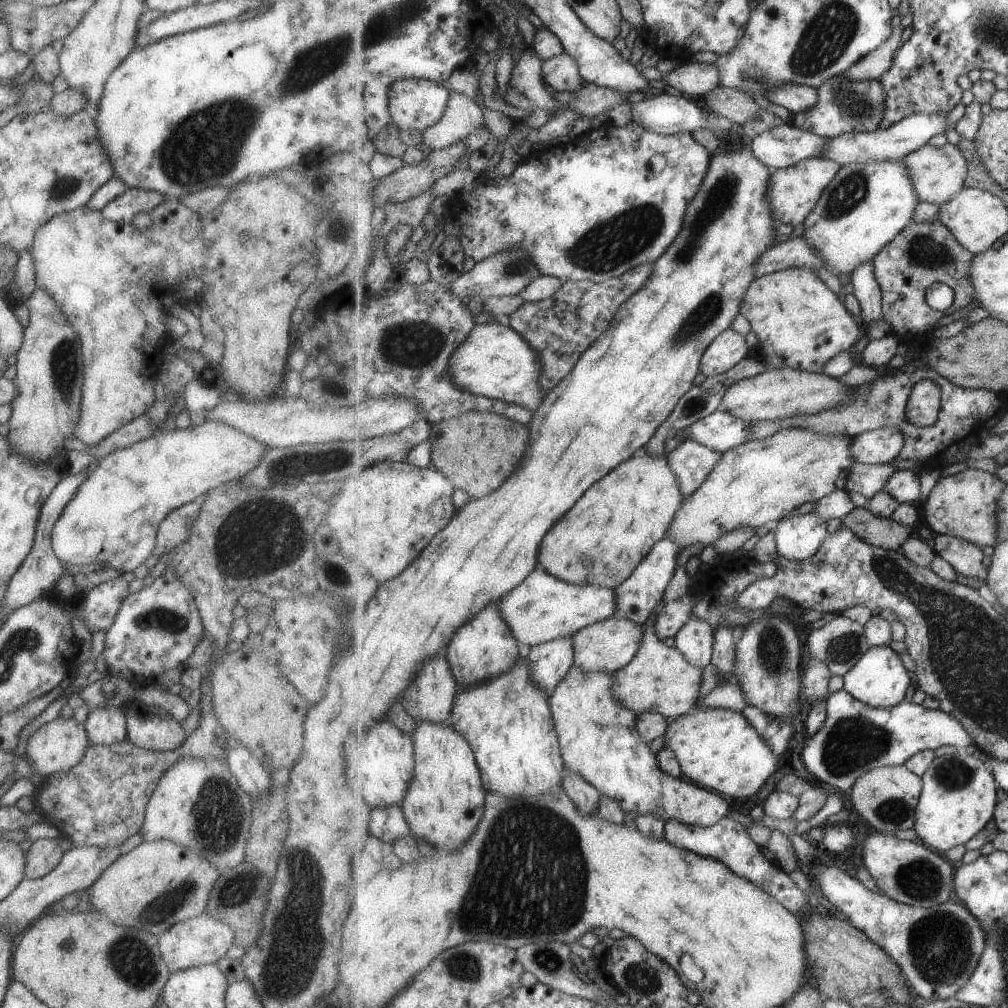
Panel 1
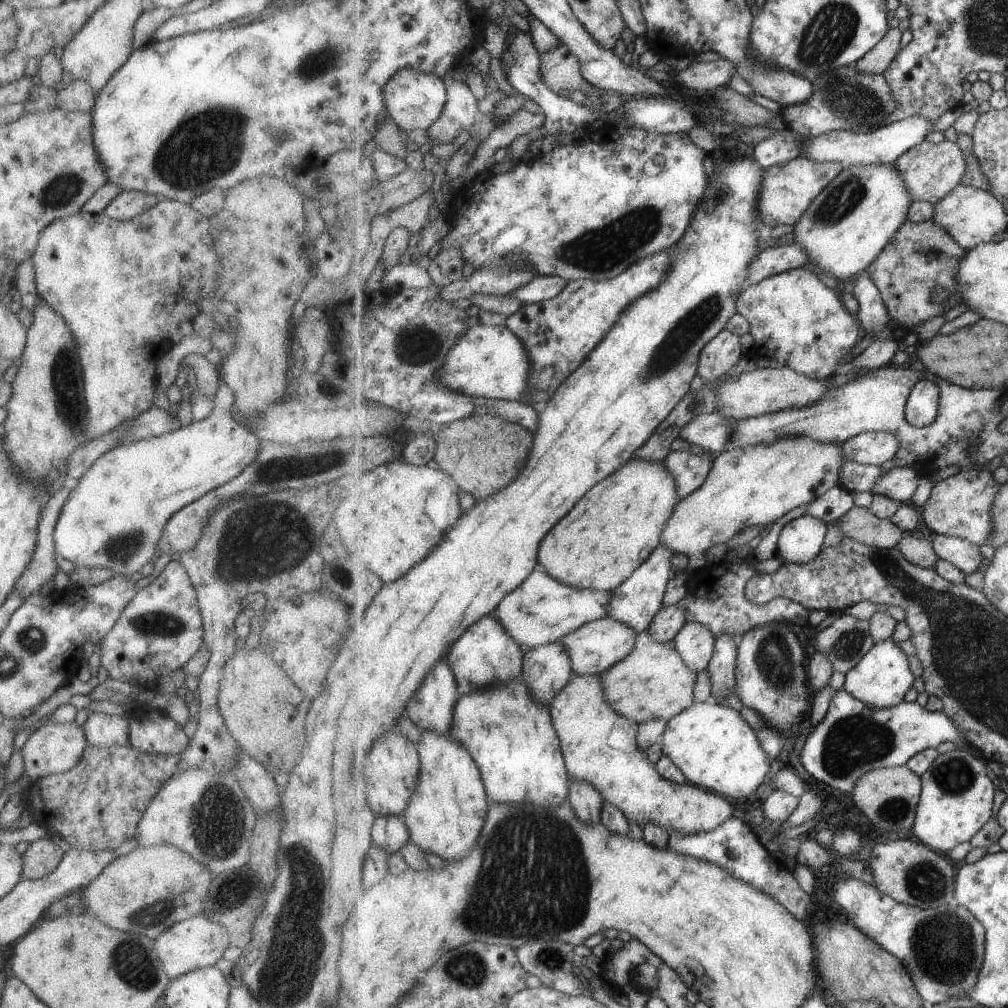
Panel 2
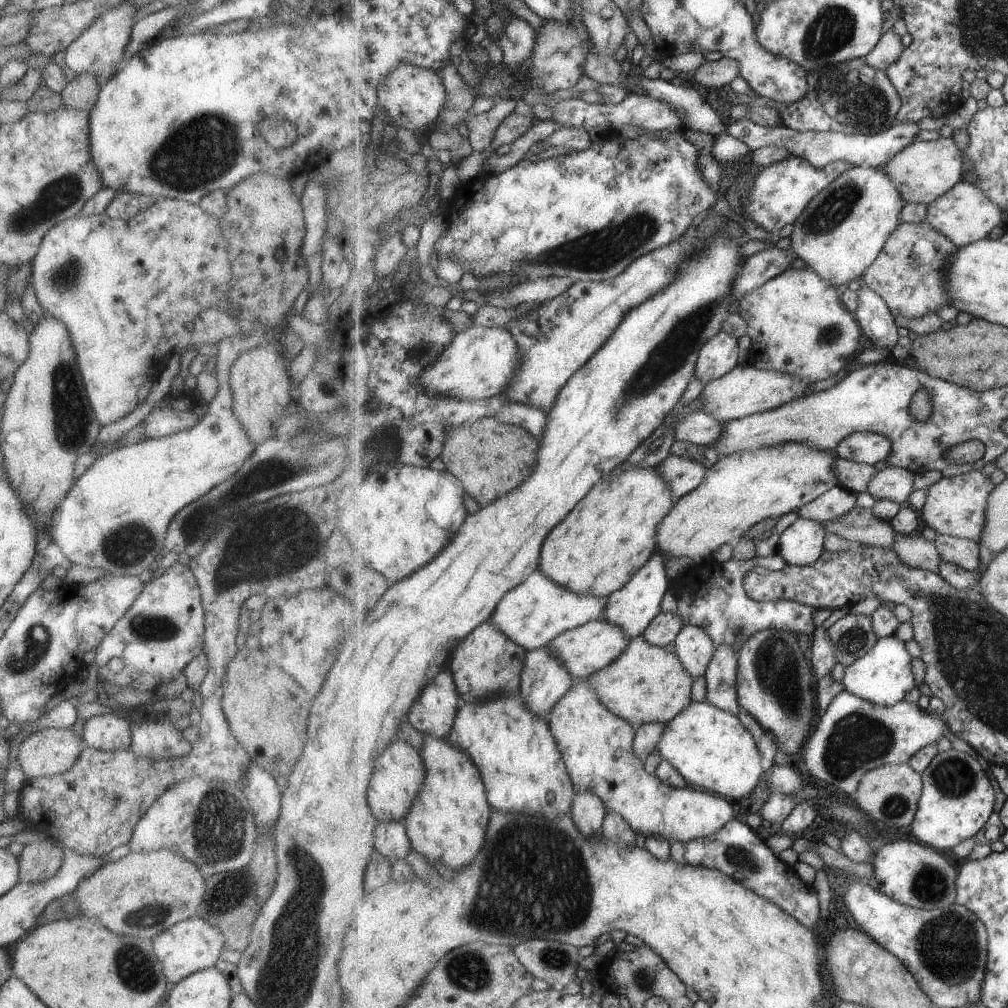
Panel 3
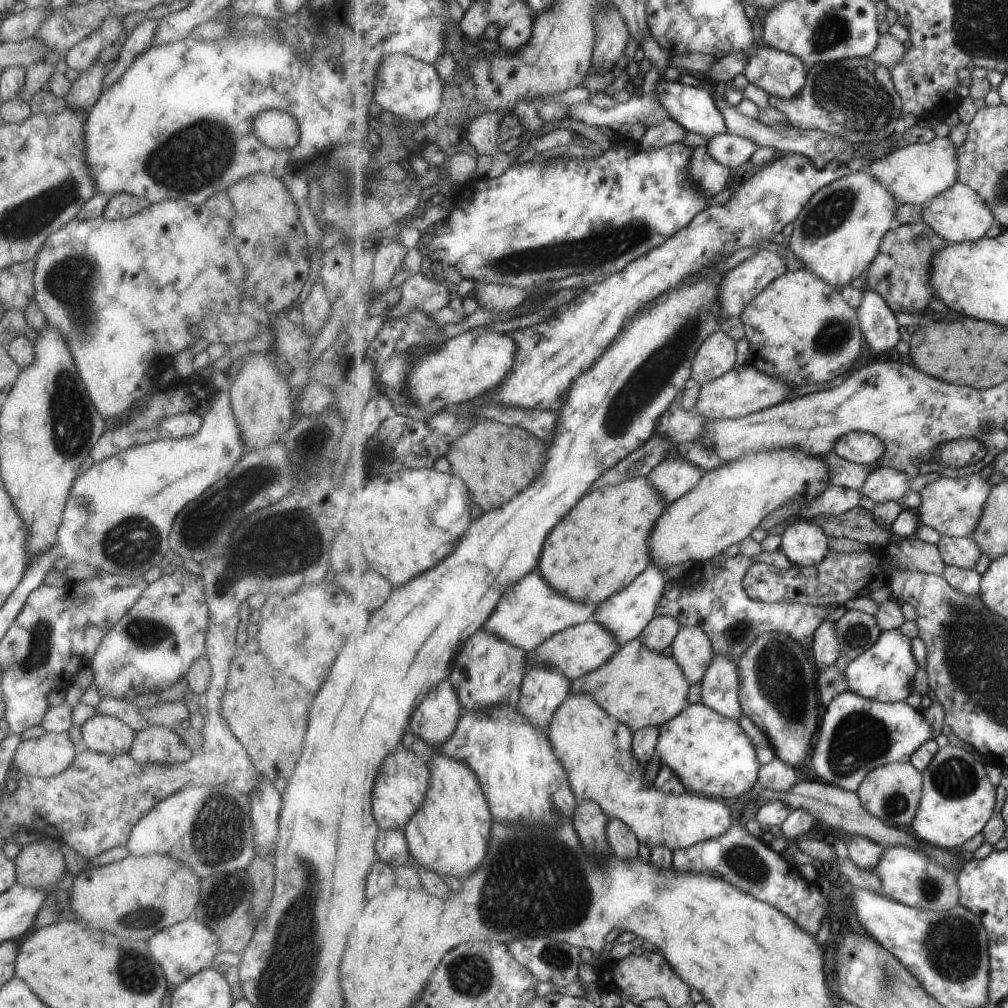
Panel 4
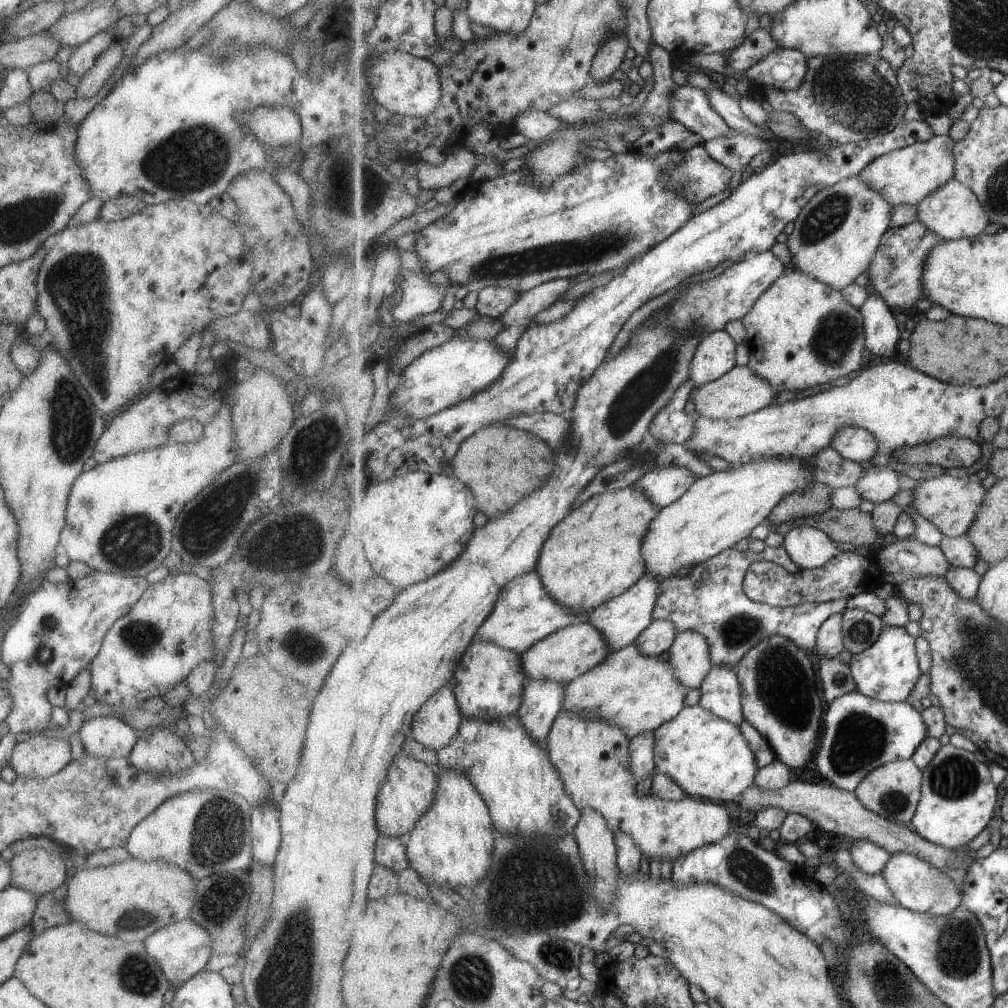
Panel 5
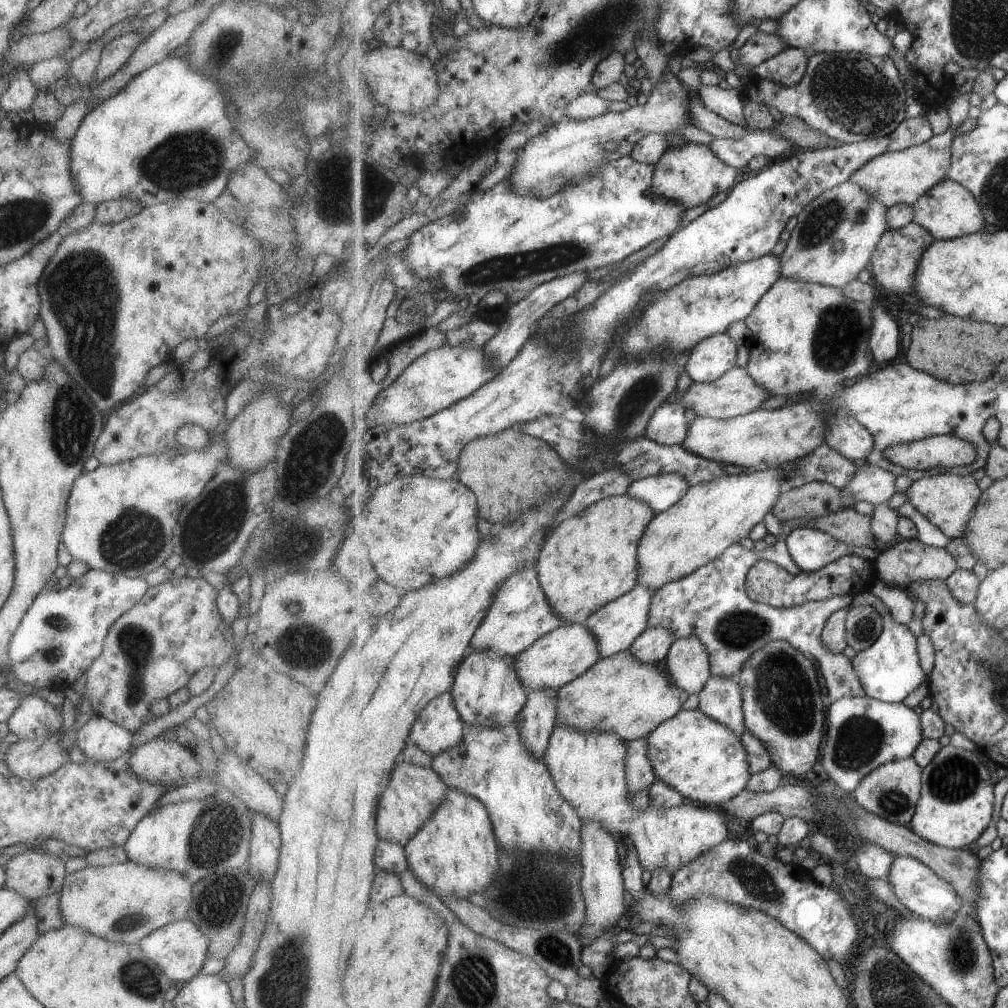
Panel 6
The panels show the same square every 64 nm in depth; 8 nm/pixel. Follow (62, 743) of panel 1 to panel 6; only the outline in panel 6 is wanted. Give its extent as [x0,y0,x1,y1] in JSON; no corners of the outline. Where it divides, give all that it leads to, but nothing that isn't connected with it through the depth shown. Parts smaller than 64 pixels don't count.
[1,739,68,780]

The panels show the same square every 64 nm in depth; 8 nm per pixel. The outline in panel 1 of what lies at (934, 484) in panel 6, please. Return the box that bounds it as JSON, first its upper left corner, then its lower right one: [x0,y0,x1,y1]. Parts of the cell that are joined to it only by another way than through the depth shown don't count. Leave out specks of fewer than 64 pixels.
[922,469,1007,548]

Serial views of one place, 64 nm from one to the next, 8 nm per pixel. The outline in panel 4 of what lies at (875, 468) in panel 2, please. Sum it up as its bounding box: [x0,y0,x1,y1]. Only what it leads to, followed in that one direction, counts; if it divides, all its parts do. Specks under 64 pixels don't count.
[822,450,873,491]

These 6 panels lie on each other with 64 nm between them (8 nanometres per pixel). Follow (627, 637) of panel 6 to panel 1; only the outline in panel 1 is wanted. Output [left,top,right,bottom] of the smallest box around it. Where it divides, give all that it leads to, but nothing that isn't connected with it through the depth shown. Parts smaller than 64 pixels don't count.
[616,537,682,624]

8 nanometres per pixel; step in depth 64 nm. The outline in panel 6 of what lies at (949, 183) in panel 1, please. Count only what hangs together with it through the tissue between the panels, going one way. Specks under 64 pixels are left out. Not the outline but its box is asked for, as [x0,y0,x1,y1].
[849,89,971,207]

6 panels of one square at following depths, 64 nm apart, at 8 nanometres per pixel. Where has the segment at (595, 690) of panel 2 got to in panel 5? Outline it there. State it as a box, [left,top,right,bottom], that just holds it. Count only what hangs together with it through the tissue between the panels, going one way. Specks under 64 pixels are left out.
[546,711,732,862]

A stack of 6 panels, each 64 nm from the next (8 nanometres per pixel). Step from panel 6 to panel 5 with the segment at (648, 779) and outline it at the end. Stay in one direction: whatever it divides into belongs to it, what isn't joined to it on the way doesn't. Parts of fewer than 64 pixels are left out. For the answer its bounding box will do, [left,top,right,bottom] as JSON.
[630,731,657,782]

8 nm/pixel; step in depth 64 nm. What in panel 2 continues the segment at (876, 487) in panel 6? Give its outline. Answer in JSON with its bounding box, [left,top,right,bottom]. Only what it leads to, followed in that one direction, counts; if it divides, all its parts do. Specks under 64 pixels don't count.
[871,465,922,504]

